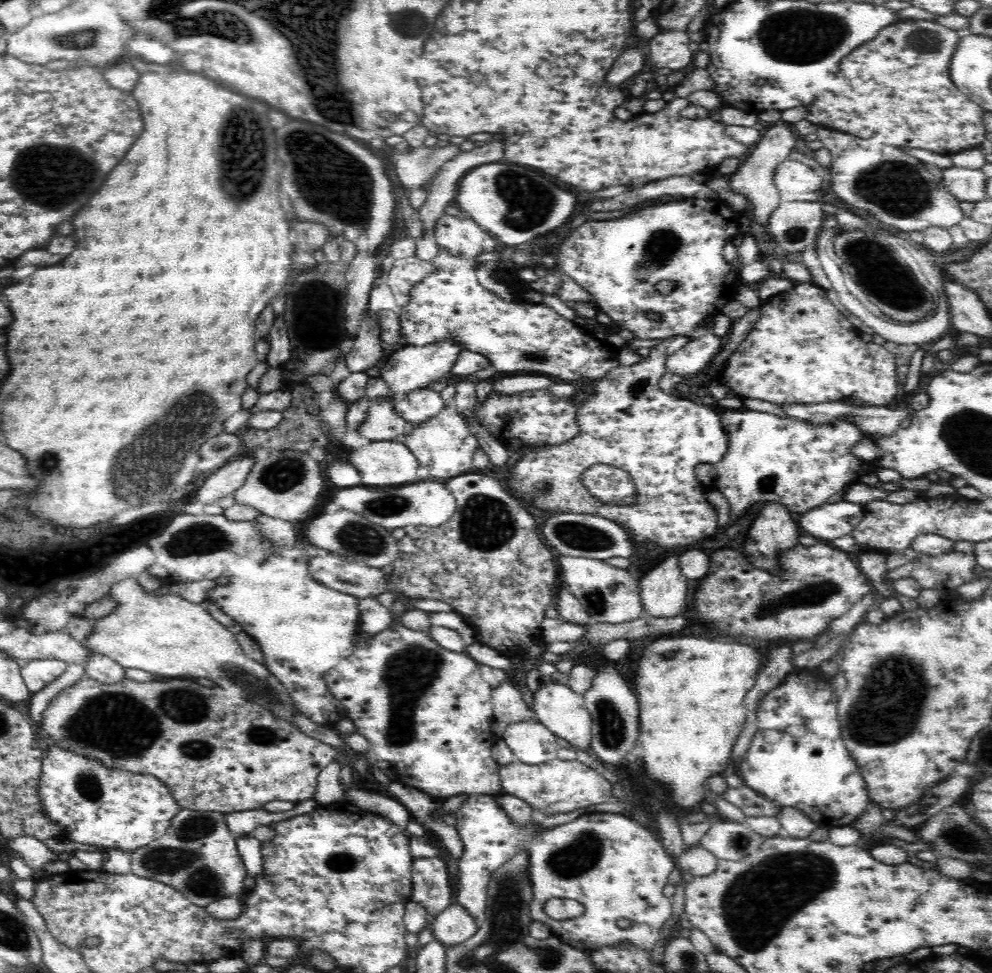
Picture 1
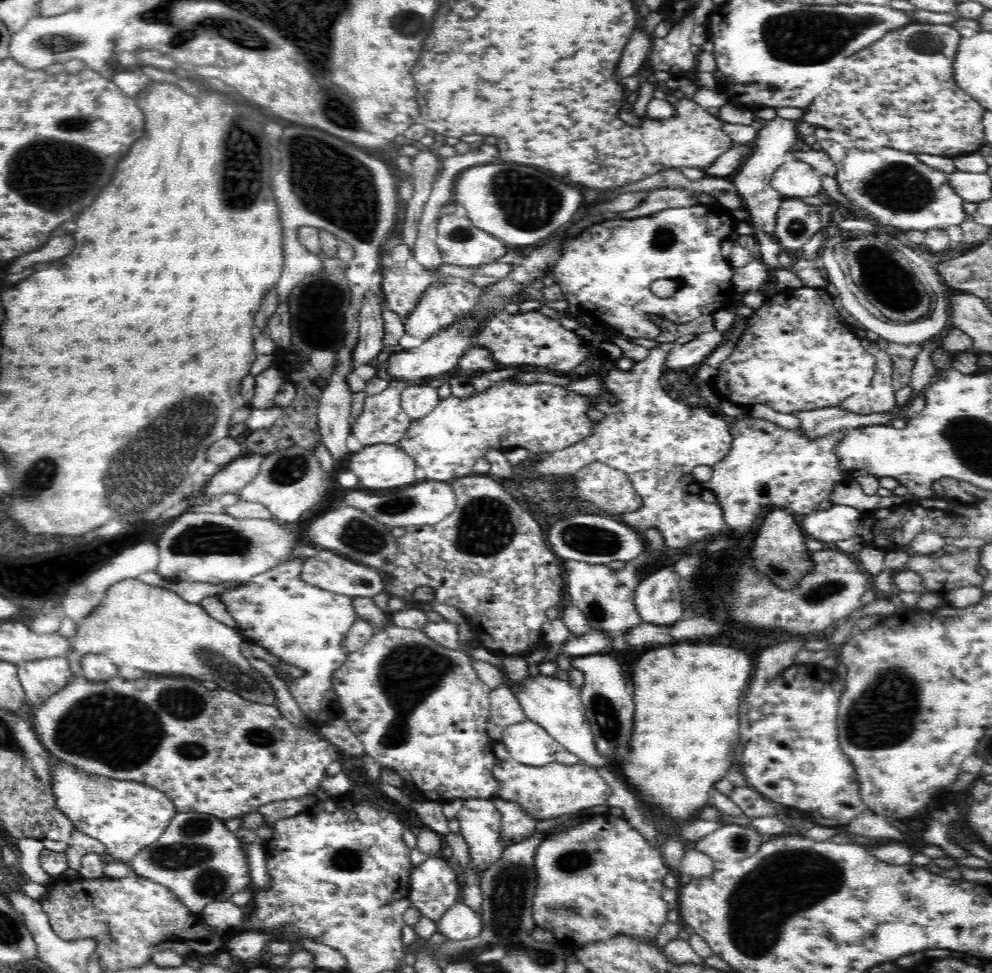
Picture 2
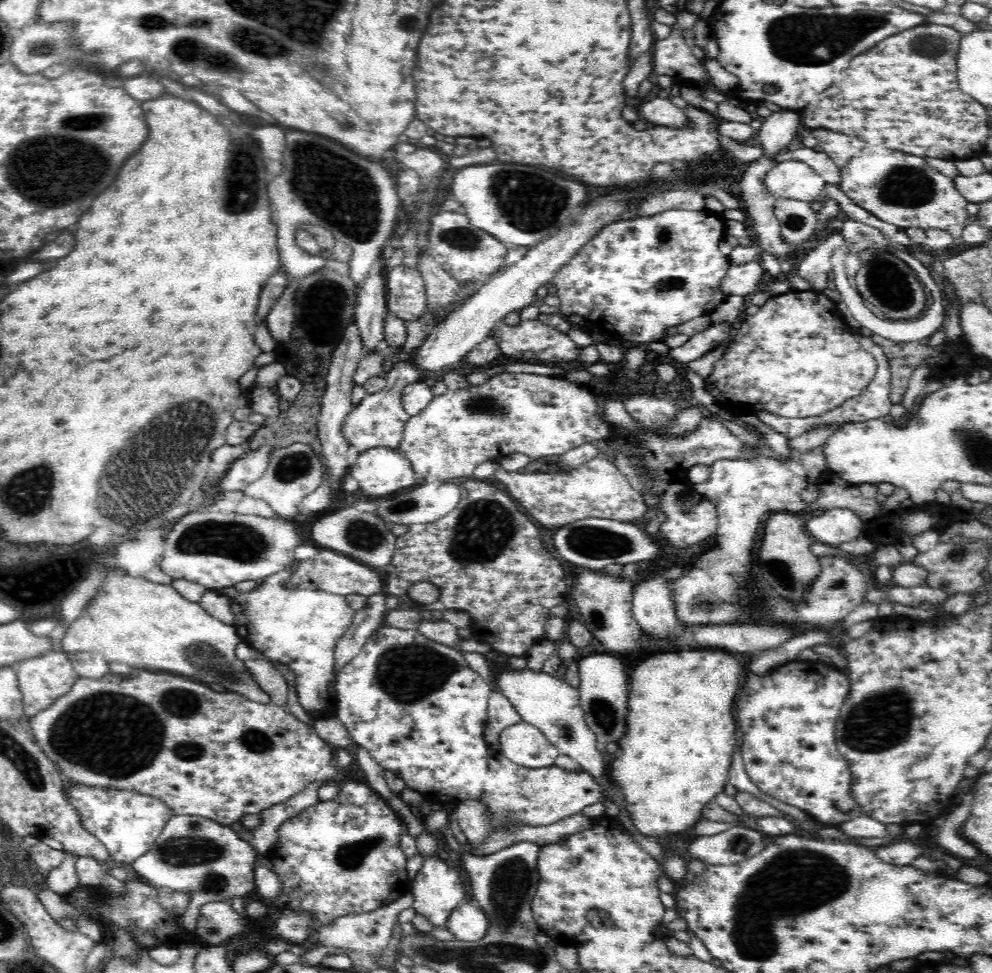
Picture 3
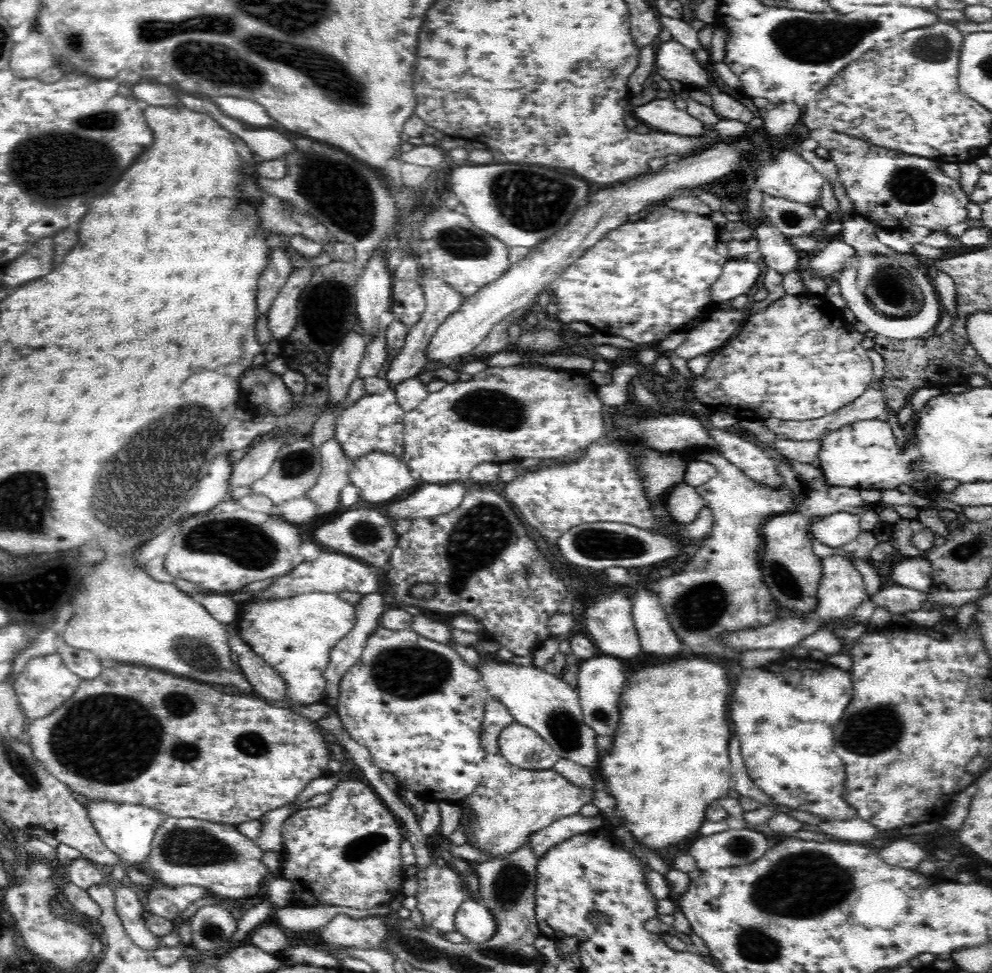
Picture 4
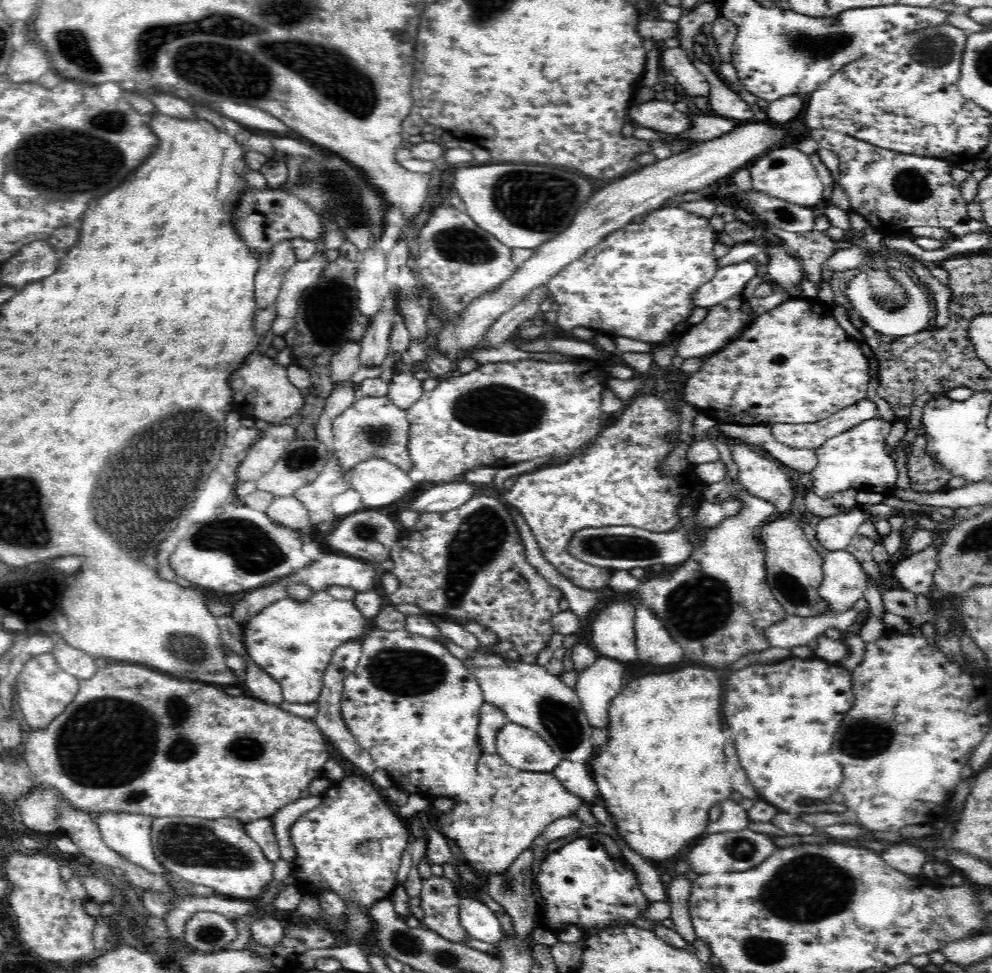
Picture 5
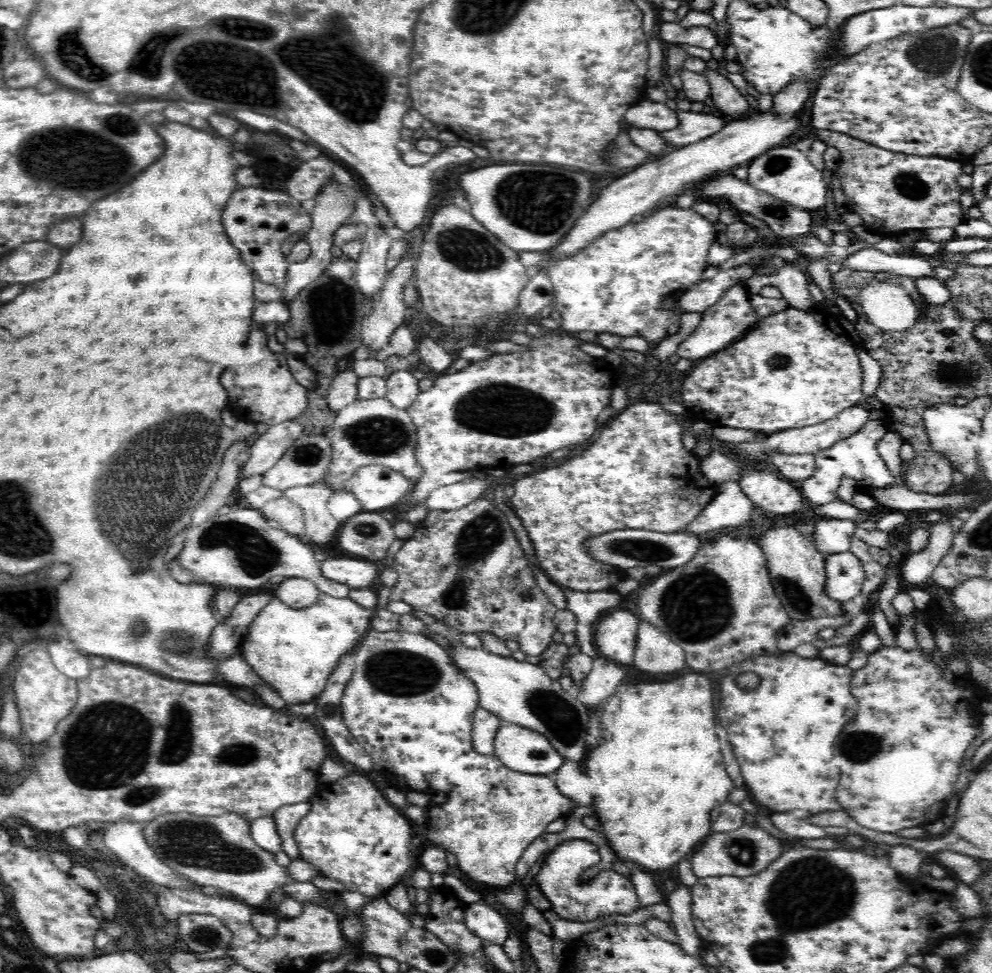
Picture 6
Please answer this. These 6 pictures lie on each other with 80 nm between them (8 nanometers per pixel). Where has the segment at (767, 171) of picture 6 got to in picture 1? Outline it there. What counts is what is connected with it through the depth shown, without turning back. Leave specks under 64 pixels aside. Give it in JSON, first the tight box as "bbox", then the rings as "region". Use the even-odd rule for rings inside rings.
{"bbox":[774,160,823,192],"region":[[[786,160],[778,164],[774,172],[775,188],[780,192],[816,192],[822,186],[823,179],[808,164]]]}

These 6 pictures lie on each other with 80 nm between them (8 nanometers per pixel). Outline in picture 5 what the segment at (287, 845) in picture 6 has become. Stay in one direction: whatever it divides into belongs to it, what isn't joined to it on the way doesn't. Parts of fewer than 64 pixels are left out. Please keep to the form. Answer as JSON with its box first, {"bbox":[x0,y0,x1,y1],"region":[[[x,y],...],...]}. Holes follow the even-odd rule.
{"bbox":[273,795,322,863],"region":[[[308,795],[307,797],[299,798],[290,804],[286,804],[274,814],[273,828],[275,840],[278,843],[279,851],[282,860],[293,863],[296,851],[293,847],[293,842],[290,838],[290,829],[298,817],[302,814],[318,808],[322,799],[318,795]]]}

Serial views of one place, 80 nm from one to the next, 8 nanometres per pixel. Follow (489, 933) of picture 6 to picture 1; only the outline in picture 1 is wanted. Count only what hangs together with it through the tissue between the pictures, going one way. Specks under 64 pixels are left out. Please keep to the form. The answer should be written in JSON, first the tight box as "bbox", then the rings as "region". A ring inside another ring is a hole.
{"bbox":[430,905,479,946],"region":[[[450,905],[433,917],[430,927],[434,938],[445,946],[464,942],[479,929],[475,918],[460,905]]]}

